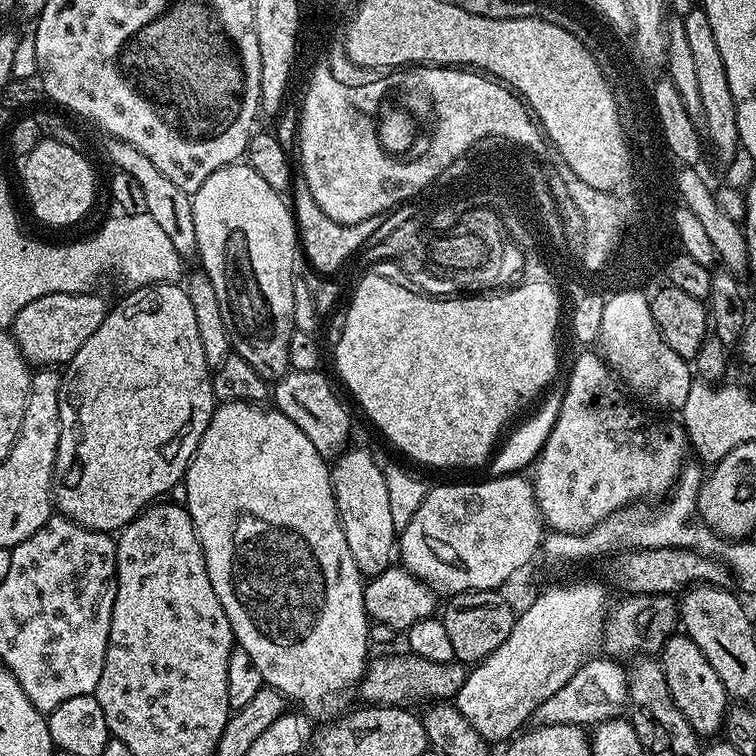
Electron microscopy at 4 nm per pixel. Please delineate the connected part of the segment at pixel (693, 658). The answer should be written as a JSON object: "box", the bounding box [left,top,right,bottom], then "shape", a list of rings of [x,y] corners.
{"box":[658,634,730,738],"shape":[[[673,634],[658,653],[660,668],[666,678],[666,686],[670,686],[670,698],[686,714],[686,722],[701,738],[719,733],[724,727],[724,713],[730,707],[730,697],[718,674],[706,660],[705,654],[695,645],[688,635]]]}

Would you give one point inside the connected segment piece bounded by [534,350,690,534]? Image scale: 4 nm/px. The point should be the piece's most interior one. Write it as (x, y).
(604, 454)

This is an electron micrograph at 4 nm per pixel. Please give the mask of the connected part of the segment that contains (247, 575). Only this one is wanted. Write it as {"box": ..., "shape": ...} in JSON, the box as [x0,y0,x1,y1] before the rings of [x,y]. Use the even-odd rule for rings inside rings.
{"box":[182,400,370,722],"shape":[[[225,400],[217,407],[198,444],[194,458],[188,464],[188,469],[182,481],[185,496],[183,503],[188,509],[190,518],[196,527],[196,533],[202,546],[202,554],[206,562],[206,574],[210,574],[210,586],[214,586],[214,594],[218,594],[218,602],[222,602],[222,610],[226,610],[226,618],[230,618],[232,635],[235,643],[246,654],[250,654],[254,666],[262,674],[265,685],[278,690],[284,695],[285,701],[301,704],[303,711],[316,719],[316,722],[325,718],[335,718],[341,715],[344,704],[344,694],[357,687],[358,681],[363,678],[368,669],[370,659],[369,625],[370,617],[364,611],[365,577],[361,576],[354,558],[350,554],[350,546],[346,546],[346,534],[340,525],[340,515],[336,509],[336,499],[332,493],[332,473],[330,464],[325,457],[314,450],[310,438],[286,418],[275,407],[261,406],[251,400]]]}

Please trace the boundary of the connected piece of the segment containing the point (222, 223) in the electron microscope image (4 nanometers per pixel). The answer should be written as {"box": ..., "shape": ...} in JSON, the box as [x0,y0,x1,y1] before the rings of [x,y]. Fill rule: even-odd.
{"box":[191,162,298,382],"shape":[[[237,162],[228,164],[222,170],[214,170],[198,190],[191,193],[192,205],[194,206],[194,232],[196,234],[196,249],[198,251],[198,260],[201,260],[201,267],[210,278],[214,286],[214,294],[218,294],[218,306],[222,306],[222,322],[226,322],[228,337],[232,343],[232,352],[242,357],[252,369],[261,376],[263,380],[275,382],[282,379],[289,372],[288,359],[290,358],[290,334],[296,331],[294,322],[294,286],[292,281],[296,268],[296,256],[298,260],[298,233],[296,231],[296,217],[290,207],[289,201],[281,193],[274,190],[248,165],[246,162]]]}

